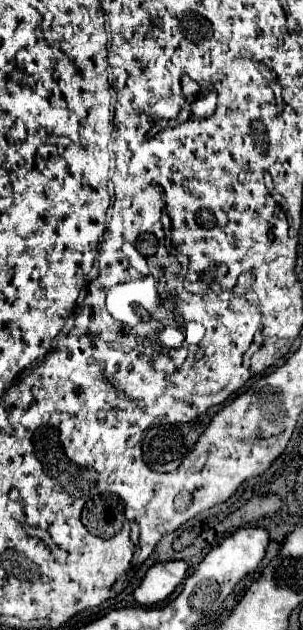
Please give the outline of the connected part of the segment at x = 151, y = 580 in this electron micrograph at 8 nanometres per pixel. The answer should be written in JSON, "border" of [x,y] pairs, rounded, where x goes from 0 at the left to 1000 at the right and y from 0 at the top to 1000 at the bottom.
{"border":[[[607,889],[515,895],[482,908],[469,927],[442,937],[442,949],[455,952],[455,959],[482,962],[521,959],[581,937],[581,930],[614,917],[614,908],[620,892]]]}

